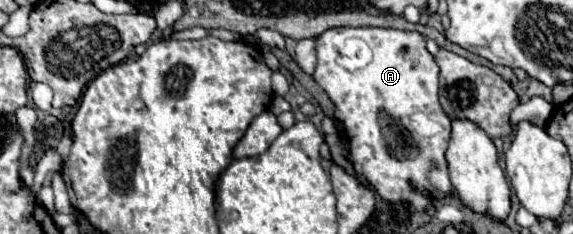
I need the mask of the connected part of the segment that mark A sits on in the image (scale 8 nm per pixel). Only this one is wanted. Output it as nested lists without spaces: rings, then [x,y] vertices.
[[[337,27],[337,29],[325,31],[315,41],[317,41],[317,69],[313,73],[313,79],[321,85],[321,89],[329,95],[329,99],[335,105],[335,119],[343,125],[343,133],[347,135],[343,139],[349,143],[347,159],[351,161],[357,175],[367,179],[367,183],[373,187],[373,191],[387,203],[405,203],[407,207],[411,207],[411,211],[417,211],[417,213],[425,213],[433,205],[433,199],[443,199],[443,197],[453,195],[453,185],[449,181],[449,169],[447,169],[447,159],[445,159],[445,151],[447,151],[449,139],[451,139],[451,119],[443,113],[439,99],[437,99],[439,67],[437,67],[433,55],[425,47],[425,37],[419,35],[417,31],[399,31],[399,29],[381,29],[381,27],[355,27],[355,29],[353,27]]]

